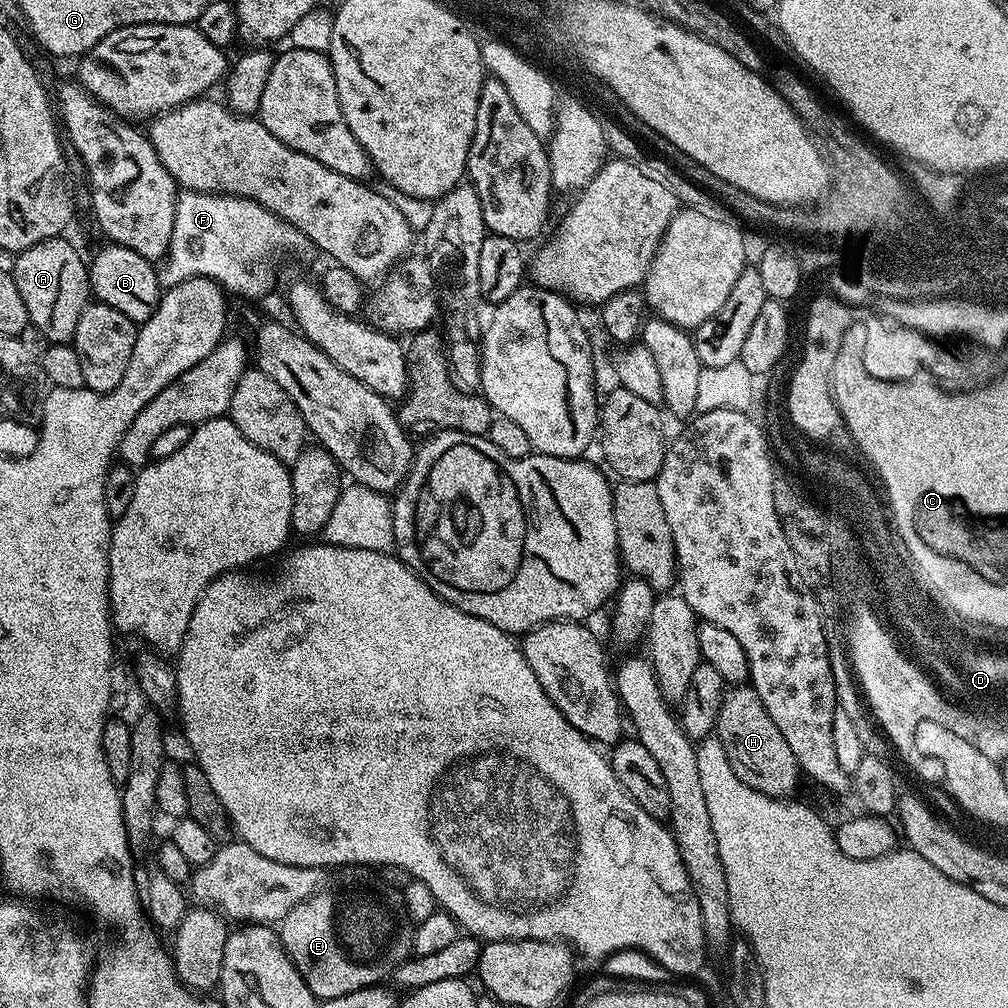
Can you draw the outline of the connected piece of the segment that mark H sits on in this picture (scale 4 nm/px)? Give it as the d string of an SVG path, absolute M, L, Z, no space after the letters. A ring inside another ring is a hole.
M751 683L737 684L725 691L715 735L720 747L726 750L734 774L738 774L746 786L777 798L788 798L795 793L792 791L802 781L800 763L794 758L794 750L790 750L786 738L782 738L782 730L774 726L774 718L766 714L766 706L762 706L762 698L758 698Z

